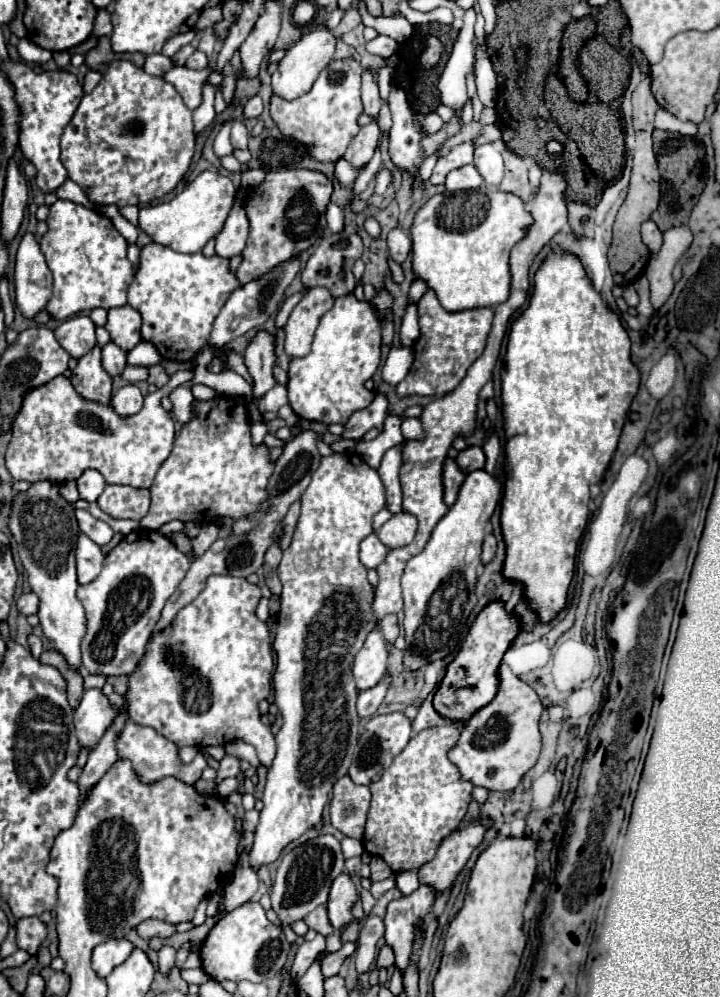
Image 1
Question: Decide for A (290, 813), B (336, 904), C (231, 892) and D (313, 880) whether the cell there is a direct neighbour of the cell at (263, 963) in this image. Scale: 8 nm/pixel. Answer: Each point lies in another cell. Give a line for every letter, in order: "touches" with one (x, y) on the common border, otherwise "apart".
A: apart
B: apart
C: touches (238, 906)
D: touches (286, 936)

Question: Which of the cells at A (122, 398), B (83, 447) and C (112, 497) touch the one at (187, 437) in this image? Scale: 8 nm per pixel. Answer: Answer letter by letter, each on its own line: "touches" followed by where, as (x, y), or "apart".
A: apart
B: touches (162, 462)
C: touches (149, 505)

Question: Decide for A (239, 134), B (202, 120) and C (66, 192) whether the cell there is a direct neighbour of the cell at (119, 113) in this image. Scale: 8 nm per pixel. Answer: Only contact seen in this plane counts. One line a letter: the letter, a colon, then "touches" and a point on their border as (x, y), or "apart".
A: apart
B: touches (193, 122)
C: touches (82, 189)

